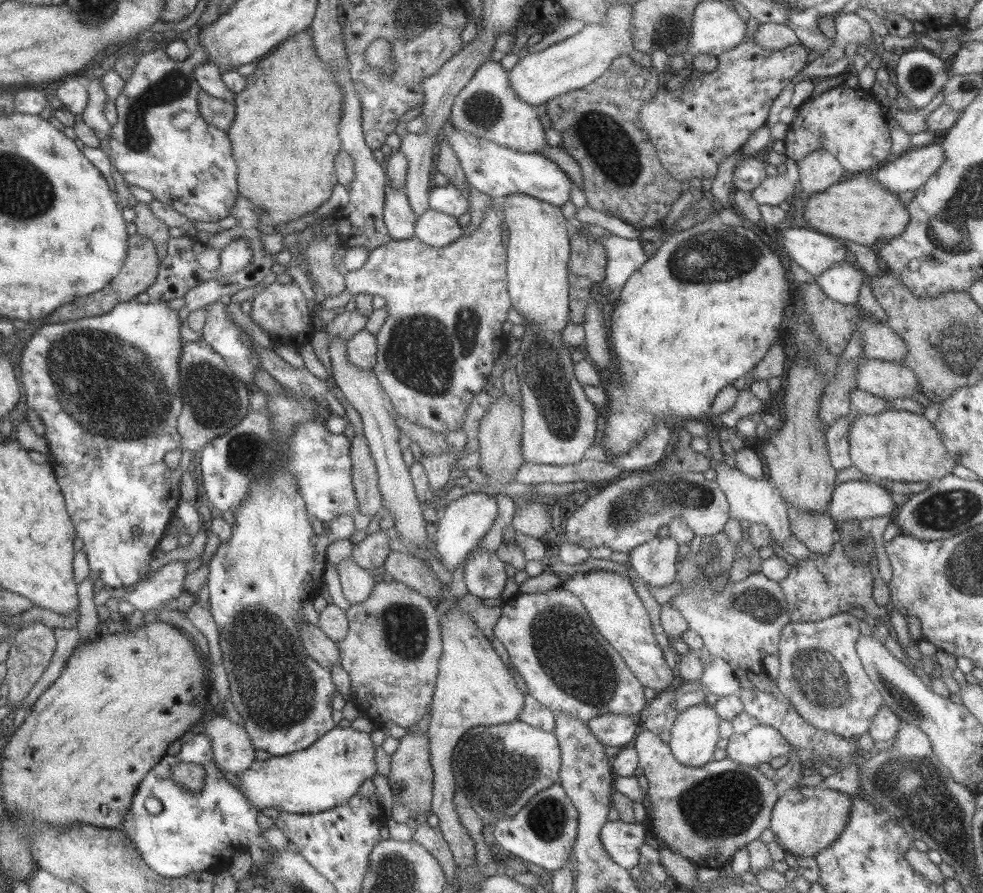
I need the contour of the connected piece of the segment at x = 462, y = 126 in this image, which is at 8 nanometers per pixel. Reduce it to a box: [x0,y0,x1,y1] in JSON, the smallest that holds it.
[446,58,545,154]

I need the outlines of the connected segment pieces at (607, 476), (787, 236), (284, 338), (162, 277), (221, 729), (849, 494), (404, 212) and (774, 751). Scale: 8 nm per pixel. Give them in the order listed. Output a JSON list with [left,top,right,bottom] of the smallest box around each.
[[513,444,623,485],[779,225,851,278],[249,281,314,349],[144,236,215,303],[199,712,255,772],[826,480,897,522],[382,187,416,240],[725,724,791,768]]

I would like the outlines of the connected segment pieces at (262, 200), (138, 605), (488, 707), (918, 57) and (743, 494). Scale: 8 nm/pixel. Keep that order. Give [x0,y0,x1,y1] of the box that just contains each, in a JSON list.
[[226,30,343,227],[109,561,186,613],[428,605,523,870],[895,47,947,109],[690,437,792,543]]

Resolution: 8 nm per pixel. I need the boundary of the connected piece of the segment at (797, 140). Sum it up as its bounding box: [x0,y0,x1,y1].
[782,83,891,173]

